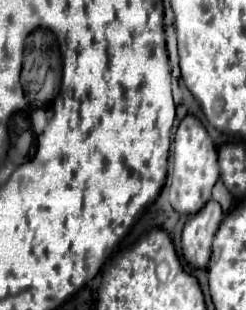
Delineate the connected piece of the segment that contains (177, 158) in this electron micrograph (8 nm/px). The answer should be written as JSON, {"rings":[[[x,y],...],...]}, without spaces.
{"rings":[[[185,115],[177,127],[173,141],[173,177],[169,187],[169,203],[177,213],[195,213],[211,199],[211,189],[217,179],[217,147],[201,121],[195,115]]]}

